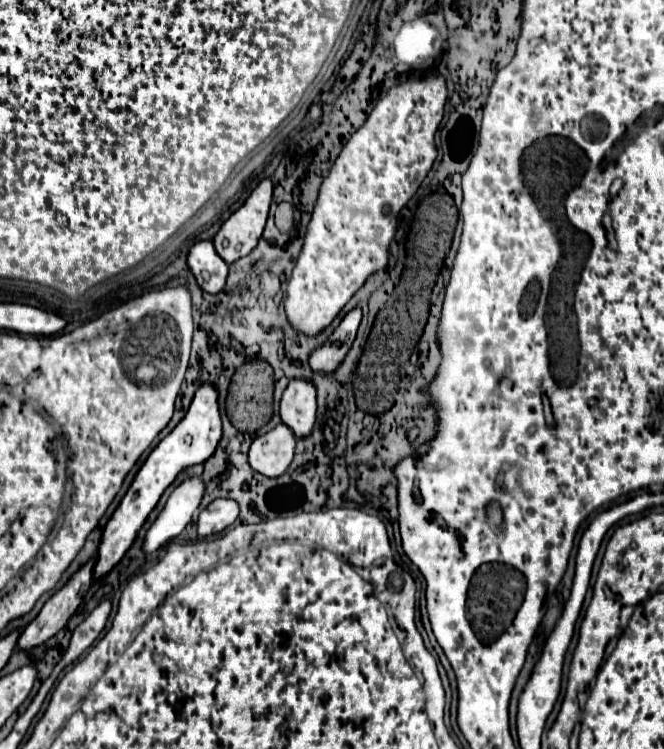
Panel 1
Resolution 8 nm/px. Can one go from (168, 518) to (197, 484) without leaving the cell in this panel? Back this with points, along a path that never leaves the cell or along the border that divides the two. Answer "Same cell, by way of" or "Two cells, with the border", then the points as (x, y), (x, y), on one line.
Same cell, by way of (182, 501)

